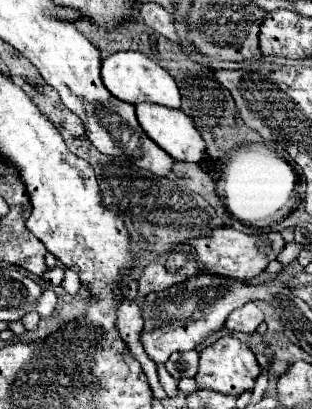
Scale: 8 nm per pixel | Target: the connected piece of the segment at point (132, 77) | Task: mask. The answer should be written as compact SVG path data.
M116 52L108 56L102 62L102 80L112 96L120 98L122 102L134 106L140 102L152 102L168 108L180 108L180 92L174 78L162 66L158 66L154 60L140 52Z

